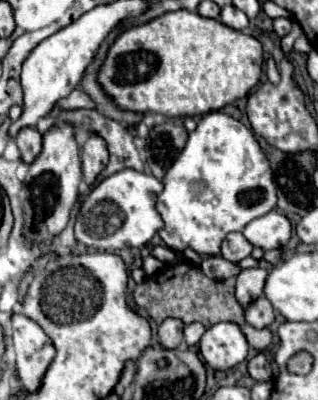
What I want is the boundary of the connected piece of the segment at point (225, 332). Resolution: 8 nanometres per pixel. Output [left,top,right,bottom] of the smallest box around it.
[200,322,248,370]

